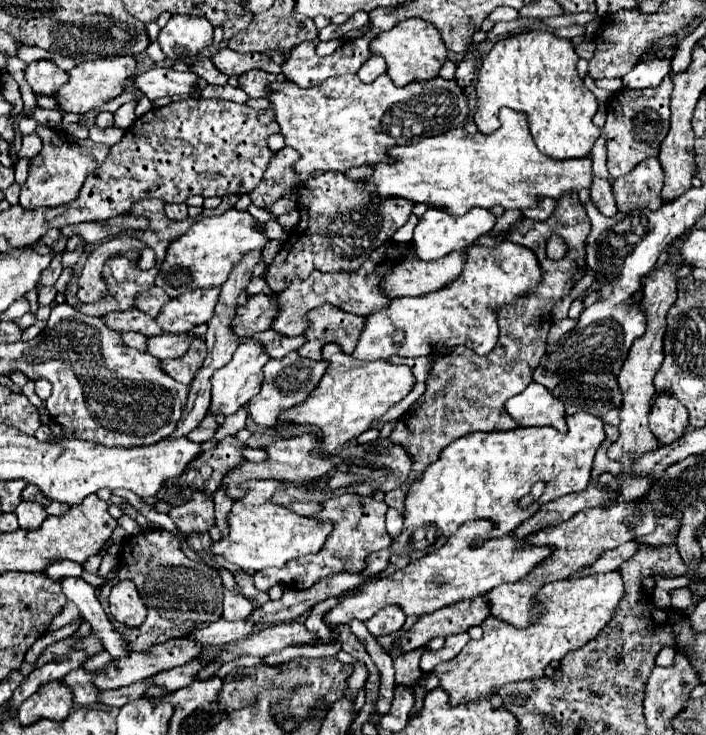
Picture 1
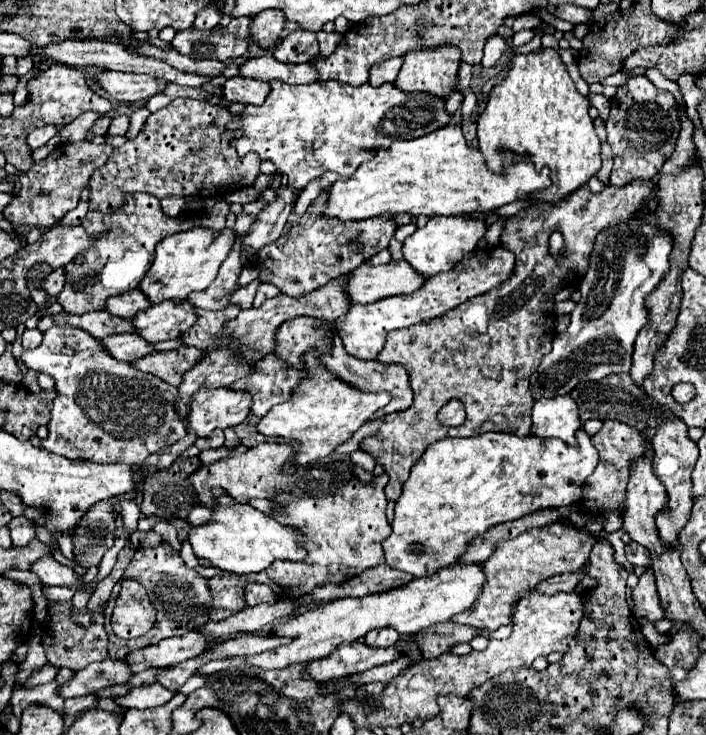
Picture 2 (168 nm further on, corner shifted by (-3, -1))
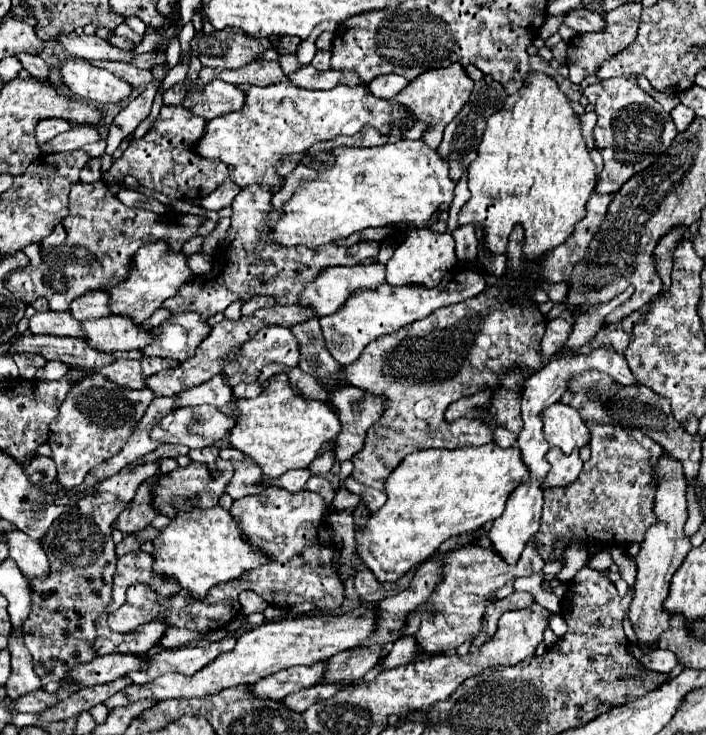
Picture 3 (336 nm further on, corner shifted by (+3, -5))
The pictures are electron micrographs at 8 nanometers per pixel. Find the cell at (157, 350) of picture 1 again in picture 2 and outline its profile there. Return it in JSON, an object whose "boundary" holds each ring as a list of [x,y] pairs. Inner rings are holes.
{"boundary":[[[112,334],[108,338],[102,338],[100,344],[104,346],[104,350],[108,350],[112,358],[124,360],[124,362],[132,362],[136,358],[142,358],[142,354],[154,352],[152,344],[140,342],[136,334]]]}

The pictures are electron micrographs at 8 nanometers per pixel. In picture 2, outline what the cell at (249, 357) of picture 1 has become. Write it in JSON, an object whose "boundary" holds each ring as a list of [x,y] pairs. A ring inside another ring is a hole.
{"boundary":[[[216,388],[216,390],[200,390],[196,396],[190,398],[190,414],[186,430],[196,434],[198,438],[206,438],[212,430],[226,430],[242,424],[252,408],[252,396],[248,392],[234,392],[230,388]]]}

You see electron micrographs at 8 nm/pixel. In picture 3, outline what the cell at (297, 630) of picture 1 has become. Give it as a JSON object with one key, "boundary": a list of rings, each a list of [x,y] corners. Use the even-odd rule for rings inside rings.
{"boundary":[[[226,636],[220,642],[206,642],[198,646],[184,646],[178,650],[164,650],[164,652],[148,656],[150,666],[148,670],[144,670],[144,674],[148,676],[148,680],[154,680],[166,672],[178,672],[178,674],[192,676],[198,670],[202,670],[208,662],[218,658],[220,654],[234,650],[234,646],[236,646],[236,638]]]}

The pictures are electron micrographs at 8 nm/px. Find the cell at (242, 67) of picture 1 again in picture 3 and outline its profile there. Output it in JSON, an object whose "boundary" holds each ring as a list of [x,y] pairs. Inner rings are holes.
{"boundary":[[[302,66],[296,72],[288,74],[288,82],[300,88],[308,88],[308,90],[326,90],[338,84],[346,84],[346,86],[362,84],[358,74],[354,72],[336,72],[336,70],[322,72],[322,70],[316,70],[314,66]]]}

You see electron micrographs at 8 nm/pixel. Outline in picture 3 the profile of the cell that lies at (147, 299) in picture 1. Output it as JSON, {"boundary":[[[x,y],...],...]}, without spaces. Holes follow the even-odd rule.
{"boundary":[[[94,290],[84,294],[82,298],[76,298],[70,304],[70,312],[78,320],[94,320],[94,318],[104,318],[110,314],[110,296],[102,290]]]}

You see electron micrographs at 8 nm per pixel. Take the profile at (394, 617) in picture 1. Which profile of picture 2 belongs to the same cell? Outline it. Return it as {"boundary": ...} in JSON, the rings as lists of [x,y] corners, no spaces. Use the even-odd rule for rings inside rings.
{"boundary":[[[372,630],[366,634],[364,644],[372,648],[388,648],[388,646],[394,646],[398,638],[400,636],[396,634],[396,630]]]}

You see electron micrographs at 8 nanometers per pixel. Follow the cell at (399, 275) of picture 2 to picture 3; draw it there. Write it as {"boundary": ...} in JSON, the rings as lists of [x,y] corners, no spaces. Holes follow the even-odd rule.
{"boundary":[[[380,262],[370,264],[370,266],[366,266],[366,264],[360,264],[360,266],[332,266],[332,268],[326,268],[310,286],[306,286],[298,304],[312,306],[320,316],[328,316],[328,314],[334,314],[336,310],[340,310],[340,306],[344,306],[346,300],[354,292],[376,290],[382,284],[386,284],[386,266],[382,266]]]}

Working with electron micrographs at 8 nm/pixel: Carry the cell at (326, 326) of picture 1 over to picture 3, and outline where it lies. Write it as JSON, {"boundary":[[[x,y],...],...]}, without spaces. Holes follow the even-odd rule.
{"boundary":[[[268,326],[258,330],[250,342],[246,342],[240,350],[240,360],[228,362],[224,366],[226,382],[230,386],[238,384],[240,374],[260,372],[266,364],[284,364],[298,366],[298,342],[290,328]]]}

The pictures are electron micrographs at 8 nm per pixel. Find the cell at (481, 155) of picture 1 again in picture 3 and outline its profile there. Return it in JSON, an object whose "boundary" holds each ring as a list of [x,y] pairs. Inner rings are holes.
{"boundary":[[[398,140],[388,142],[386,146],[374,146],[374,148],[336,148],[336,164],[332,168],[326,168],[322,162],[306,158],[306,166],[318,168],[320,176],[316,180],[308,180],[286,204],[284,204],[284,218],[272,226],[274,228],[274,240],[282,246],[294,246],[304,244],[310,248],[316,248],[320,244],[328,244],[338,238],[346,238],[354,232],[360,232],[370,226],[390,226],[390,224],[416,224],[418,228],[428,226],[430,216],[442,206],[450,204],[454,200],[454,188],[456,182],[450,180],[448,164],[438,154],[436,148],[426,146],[426,142],[420,140]]]}

